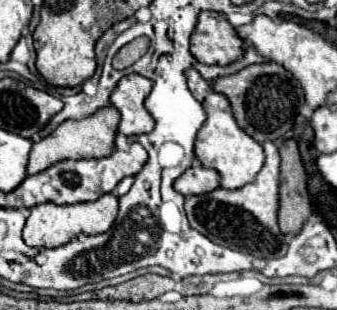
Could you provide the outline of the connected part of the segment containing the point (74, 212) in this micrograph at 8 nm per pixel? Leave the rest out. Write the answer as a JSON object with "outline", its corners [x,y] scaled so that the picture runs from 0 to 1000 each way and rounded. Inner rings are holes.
{"outline":[[[309,626],[279,652],[237,652],[237,658],[208,658],[208,665],[172,665],[172,658],[154,658],[154,652],[113,658],[89,677],[89,697],[77,710],[71,781],[83,794],[166,800],[166,794],[202,787],[237,748],[249,748],[249,755],[303,755],[344,710],[344,684],[350,684],[350,639],[332,632],[332,626]]]}

